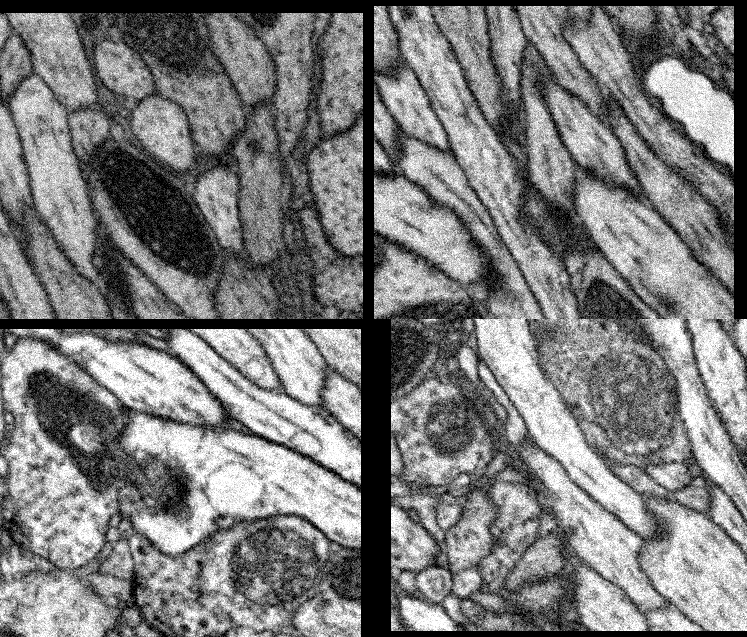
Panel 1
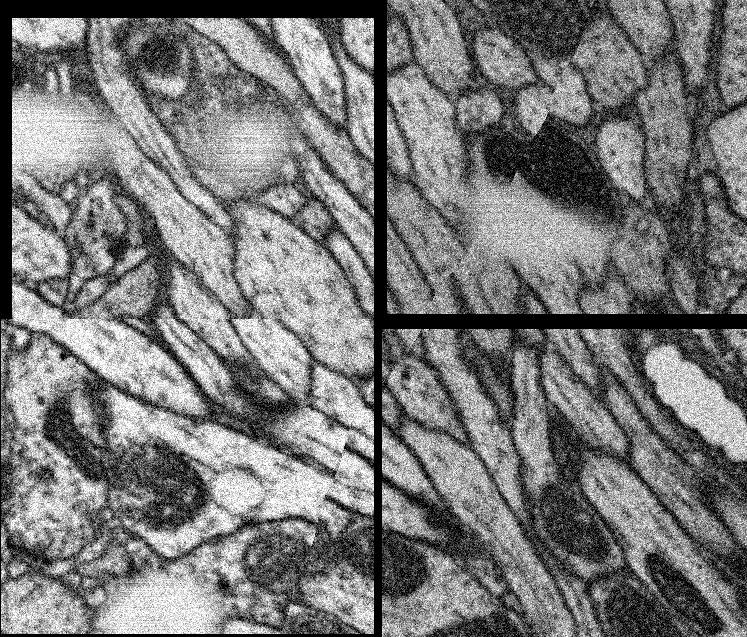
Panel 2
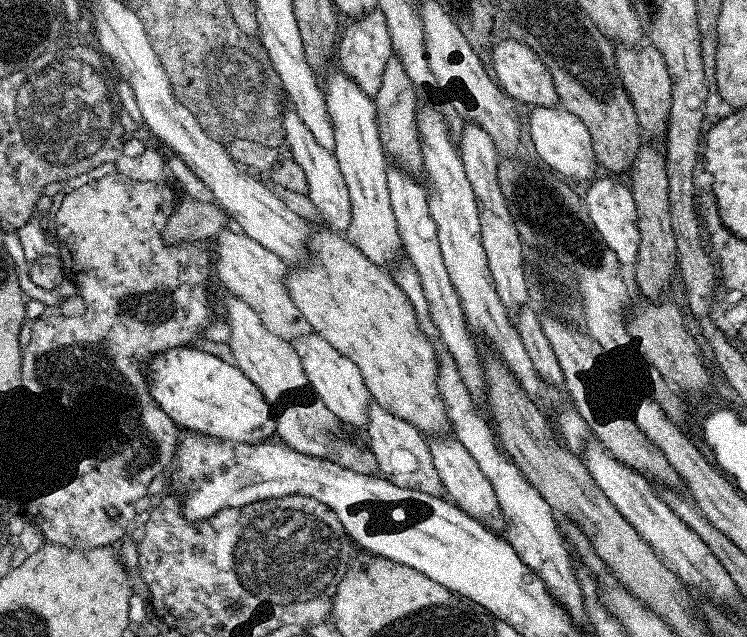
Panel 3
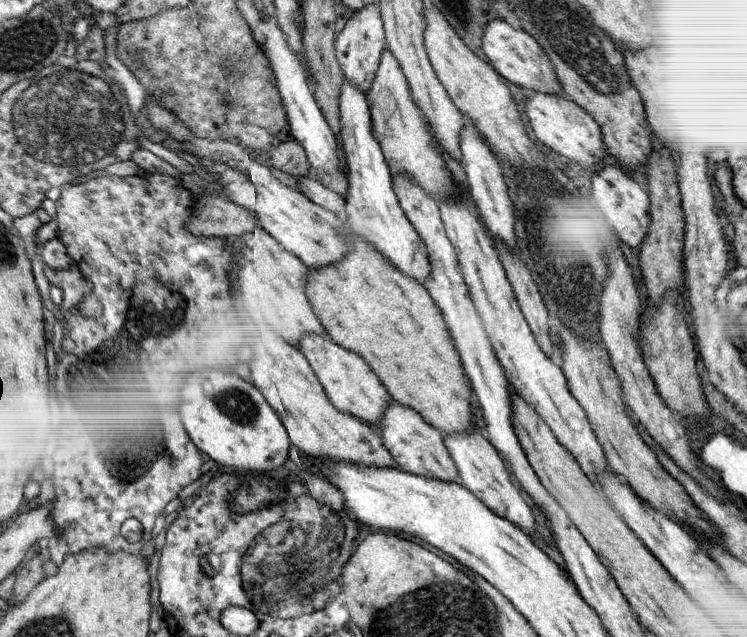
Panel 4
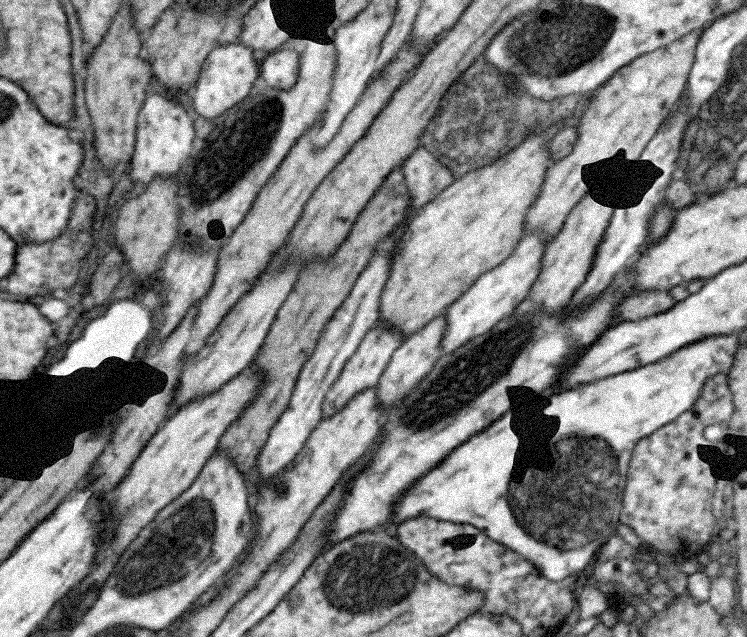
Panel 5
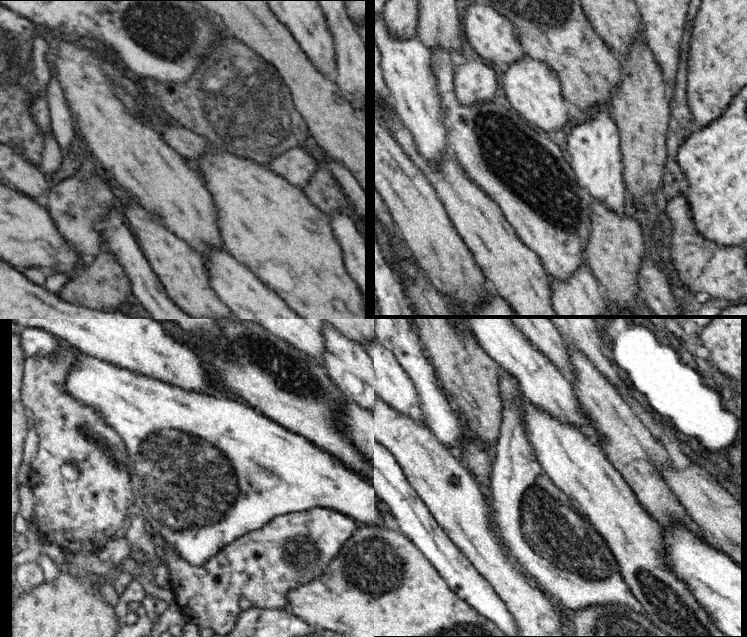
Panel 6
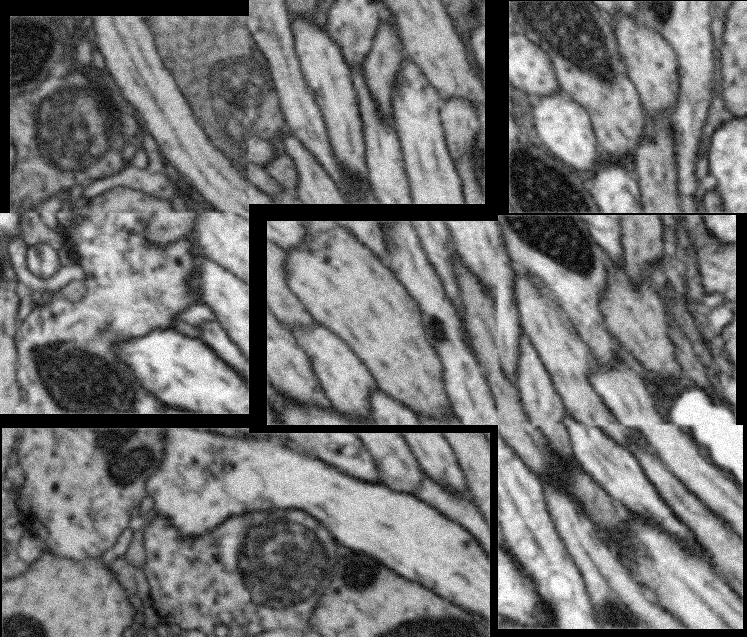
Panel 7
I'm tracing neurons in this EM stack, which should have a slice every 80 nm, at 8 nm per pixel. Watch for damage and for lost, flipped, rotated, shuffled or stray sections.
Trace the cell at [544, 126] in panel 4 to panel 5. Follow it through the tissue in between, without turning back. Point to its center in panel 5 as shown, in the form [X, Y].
[227, 77]

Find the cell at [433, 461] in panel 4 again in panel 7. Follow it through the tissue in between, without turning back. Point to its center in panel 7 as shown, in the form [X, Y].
[398, 469]

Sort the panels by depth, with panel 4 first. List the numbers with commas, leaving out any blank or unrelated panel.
4, 3, 7, 1, 2, 6, 5

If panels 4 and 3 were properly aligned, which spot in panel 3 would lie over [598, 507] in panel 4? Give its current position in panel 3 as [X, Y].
[604, 515]

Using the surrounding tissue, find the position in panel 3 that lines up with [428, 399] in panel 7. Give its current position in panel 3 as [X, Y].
[411, 391]

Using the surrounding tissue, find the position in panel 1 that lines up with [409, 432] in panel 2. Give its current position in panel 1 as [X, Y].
[384, 124]

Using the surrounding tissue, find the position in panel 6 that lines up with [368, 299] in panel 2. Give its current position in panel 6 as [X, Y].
[359, 263]

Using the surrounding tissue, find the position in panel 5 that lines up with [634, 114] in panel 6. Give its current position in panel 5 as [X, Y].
[119, 109]

